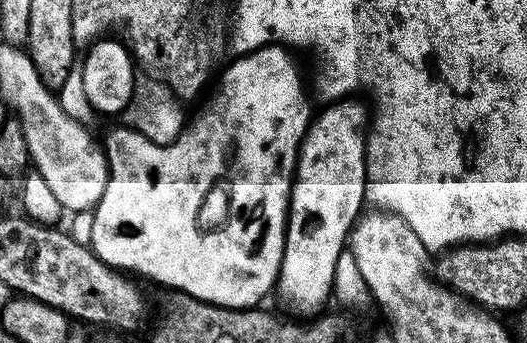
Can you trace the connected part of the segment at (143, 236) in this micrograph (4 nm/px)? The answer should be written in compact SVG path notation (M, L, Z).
M280 44L263 46L251 50L248 54L233 57L233 62L219 71L215 79L216 91L212 99L196 114L196 119L189 121L180 135L167 144L157 144L135 128L112 130L108 139L102 142L103 153L107 157L108 184L102 192L100 201L91 211L92 238L96 242L108 242L102 249L102 257L109 264L118 264L124 272L149 274L156 282L165 282L165 287L183 290L191 298L209 302L215 306L229 306L232 310L256 308L268 293L273 293L280 276L280 265L284 255L284 227L288 225L288 197L292 195L292 179L296 168L296 156L300 153L300 142L308 131L308 124L314 117L314 109L304 99L304 86L300 83L300 74L288 62L285 47Z

